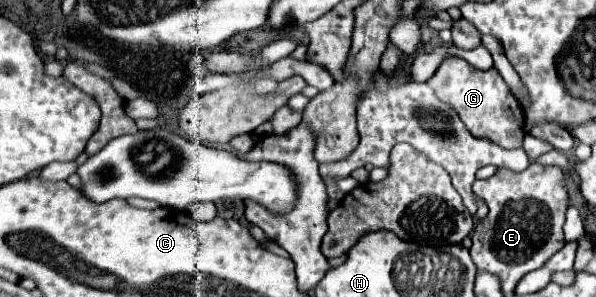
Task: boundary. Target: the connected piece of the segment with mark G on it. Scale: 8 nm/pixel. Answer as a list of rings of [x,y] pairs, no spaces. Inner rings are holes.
[[[445,58],[437,72],[427,82],[437,98],[449,104],[475,138],[485,138],[501,148],[521,148],[525,138],[525,112],[519,108],[517,98],[501,78],[497,68],[477,70],[461,58]]]

